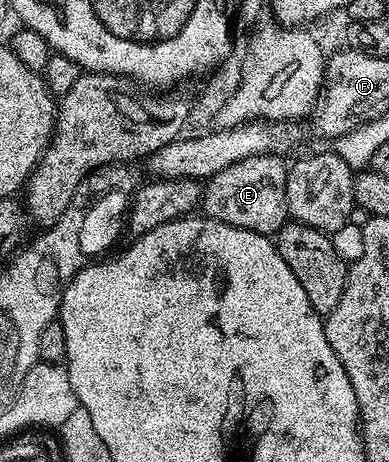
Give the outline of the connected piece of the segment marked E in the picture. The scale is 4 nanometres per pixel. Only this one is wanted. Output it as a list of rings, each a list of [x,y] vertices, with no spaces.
[[[279,154],[249,156],[231,167],[216,172],[203,186],[201,210],[214,221],[222,221],[245,230],[273,236],[289,220],[287,205],[287,173],[289,166]]]

